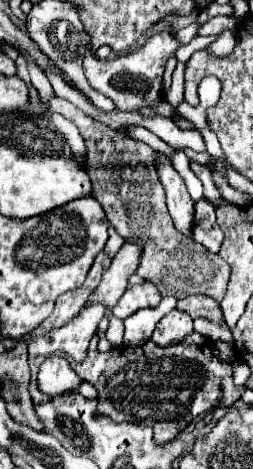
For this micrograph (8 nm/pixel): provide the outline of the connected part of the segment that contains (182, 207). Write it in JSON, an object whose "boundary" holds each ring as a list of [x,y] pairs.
{"boundary":[[[159,155],[157,169],[159,169],[161,183],[165,187],[165,193],[167,193],[167,207],[169,207],[169,215],[173,219],[173,225],[179,233],[191,237],[195,201],[189,197],[181,175],[173,169],[173,165],[167,157]]]}

